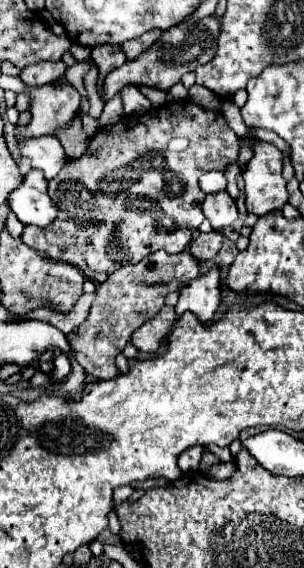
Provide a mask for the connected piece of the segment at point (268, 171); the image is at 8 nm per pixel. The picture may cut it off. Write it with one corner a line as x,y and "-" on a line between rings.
257,140
253,144
253,158
245,166
245,204
247,210
263,216
281,210
287,202
285,180
281,176
283,154
271,142

